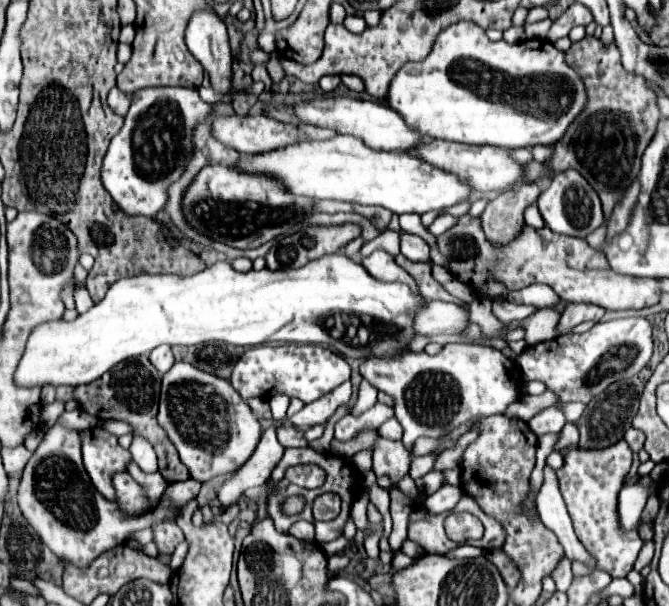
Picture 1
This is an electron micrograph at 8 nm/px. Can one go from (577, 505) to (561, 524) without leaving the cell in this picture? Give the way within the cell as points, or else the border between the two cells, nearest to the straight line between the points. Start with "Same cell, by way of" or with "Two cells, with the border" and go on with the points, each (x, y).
Two cells, with the border (555, 471), (559, 493), (563, 496), (575, 533), (578, 540), (583, 544), (583, 549), (591, 557), (593, 564), (589, 566), (582, 561), (571, 561)

